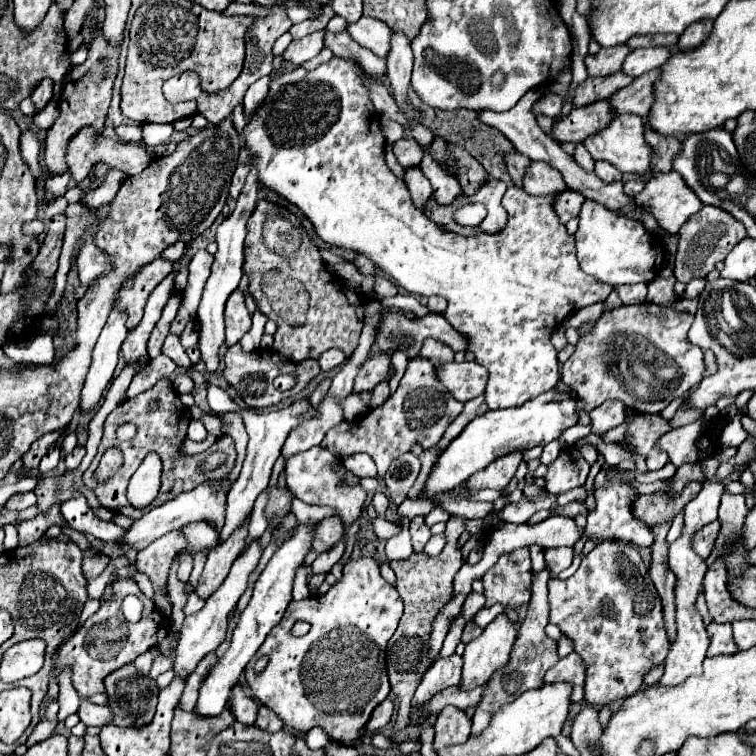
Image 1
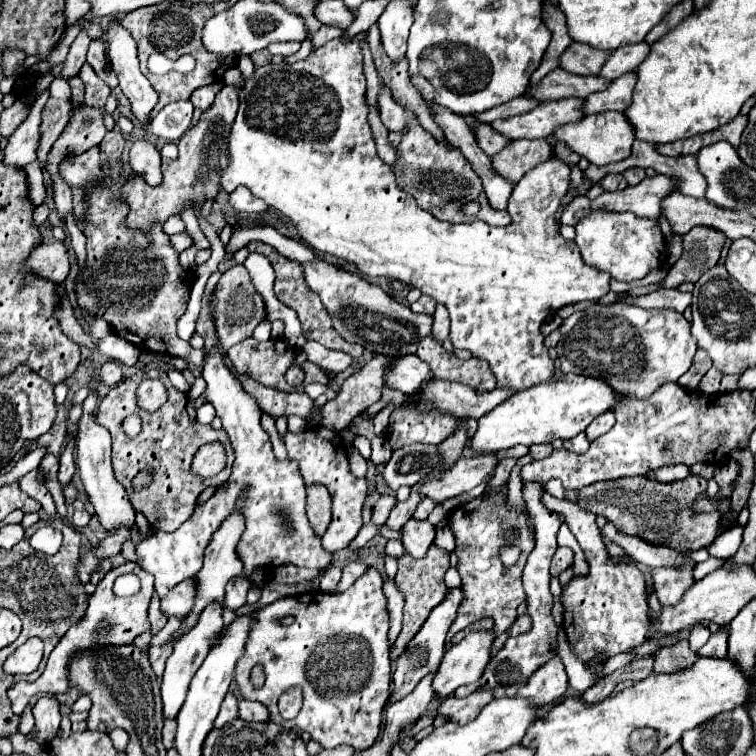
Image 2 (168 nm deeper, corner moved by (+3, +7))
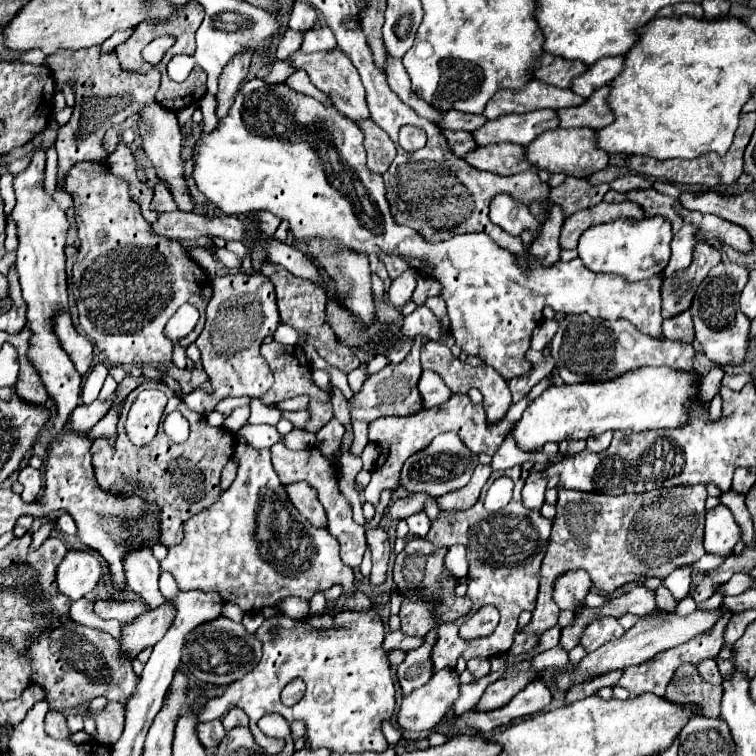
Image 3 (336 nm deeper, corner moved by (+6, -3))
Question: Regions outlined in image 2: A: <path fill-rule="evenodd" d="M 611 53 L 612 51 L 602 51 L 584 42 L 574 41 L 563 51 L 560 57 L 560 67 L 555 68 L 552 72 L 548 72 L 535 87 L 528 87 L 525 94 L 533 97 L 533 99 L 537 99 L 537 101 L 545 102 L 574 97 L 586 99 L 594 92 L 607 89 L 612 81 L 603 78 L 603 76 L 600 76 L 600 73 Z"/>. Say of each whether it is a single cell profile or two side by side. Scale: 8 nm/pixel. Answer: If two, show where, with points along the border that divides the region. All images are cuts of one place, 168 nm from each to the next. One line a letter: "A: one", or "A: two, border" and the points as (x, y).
A: two, border (559, 67), (580, 75), (599, 75)

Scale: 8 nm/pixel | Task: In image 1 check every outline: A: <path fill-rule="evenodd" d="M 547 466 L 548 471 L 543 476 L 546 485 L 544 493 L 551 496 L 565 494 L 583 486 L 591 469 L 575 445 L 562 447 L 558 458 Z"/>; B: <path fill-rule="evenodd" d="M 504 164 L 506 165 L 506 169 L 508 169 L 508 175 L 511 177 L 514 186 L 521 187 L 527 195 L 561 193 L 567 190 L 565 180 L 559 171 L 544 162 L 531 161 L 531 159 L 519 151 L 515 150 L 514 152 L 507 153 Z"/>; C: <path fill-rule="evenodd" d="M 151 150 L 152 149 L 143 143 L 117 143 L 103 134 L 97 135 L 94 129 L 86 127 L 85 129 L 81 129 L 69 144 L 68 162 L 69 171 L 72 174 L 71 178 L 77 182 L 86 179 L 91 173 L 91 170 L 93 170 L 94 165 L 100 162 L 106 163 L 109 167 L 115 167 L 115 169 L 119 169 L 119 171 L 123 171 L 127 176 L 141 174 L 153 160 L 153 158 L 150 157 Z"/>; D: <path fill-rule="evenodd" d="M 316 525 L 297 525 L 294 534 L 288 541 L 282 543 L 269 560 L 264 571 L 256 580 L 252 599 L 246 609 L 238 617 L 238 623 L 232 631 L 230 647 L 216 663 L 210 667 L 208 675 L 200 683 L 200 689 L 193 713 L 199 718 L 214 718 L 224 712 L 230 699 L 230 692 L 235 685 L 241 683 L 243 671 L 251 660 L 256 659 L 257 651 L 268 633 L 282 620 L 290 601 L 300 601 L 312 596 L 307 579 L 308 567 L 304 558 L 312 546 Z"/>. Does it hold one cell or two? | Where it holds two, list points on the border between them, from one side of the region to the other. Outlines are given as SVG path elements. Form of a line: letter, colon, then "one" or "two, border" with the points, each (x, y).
A: one
B: two, border (531, 161), (522, 172), (522, 187)
C: one
D: two, border (302, 562), (297, 567), (293, 576), (294, 579), (291, 585), (291, 597), (293, 599)

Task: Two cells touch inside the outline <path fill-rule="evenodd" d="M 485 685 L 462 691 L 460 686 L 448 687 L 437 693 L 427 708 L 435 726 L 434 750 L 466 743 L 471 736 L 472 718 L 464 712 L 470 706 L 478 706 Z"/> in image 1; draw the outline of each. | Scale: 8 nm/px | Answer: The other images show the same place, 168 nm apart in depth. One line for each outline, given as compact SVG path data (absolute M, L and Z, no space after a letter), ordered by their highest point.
M485 685L466 691L462 691L460 686L448 687L440 691L427 705L431 719L434 720L438 712L442 712L444 708L449 706L457 707L462 711L470 706L478 706L484 690Z
M449 706L437 713L433 724L436 730L433 747L437 752L442 747L466 743L471 736L473 721L461 709Z

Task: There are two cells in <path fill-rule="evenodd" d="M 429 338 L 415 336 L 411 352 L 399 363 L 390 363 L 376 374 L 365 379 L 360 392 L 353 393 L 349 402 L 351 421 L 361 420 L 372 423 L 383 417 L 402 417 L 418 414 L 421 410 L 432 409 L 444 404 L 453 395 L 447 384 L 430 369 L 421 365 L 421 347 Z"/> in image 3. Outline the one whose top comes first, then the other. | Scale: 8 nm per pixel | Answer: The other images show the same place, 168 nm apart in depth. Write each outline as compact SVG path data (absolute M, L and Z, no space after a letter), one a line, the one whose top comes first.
M415 336L411 352L402 362L390 363L380 372L371 374L370 378L365 379L360 392L353 393L353 398L349 402L351 421L361 420L372 423L378 418L411 416L425 409L418 386L423 371L421 347L428 341L427 337Z
M423 369L418 388L425 409L441 406L453 395L447 384L430 369Z

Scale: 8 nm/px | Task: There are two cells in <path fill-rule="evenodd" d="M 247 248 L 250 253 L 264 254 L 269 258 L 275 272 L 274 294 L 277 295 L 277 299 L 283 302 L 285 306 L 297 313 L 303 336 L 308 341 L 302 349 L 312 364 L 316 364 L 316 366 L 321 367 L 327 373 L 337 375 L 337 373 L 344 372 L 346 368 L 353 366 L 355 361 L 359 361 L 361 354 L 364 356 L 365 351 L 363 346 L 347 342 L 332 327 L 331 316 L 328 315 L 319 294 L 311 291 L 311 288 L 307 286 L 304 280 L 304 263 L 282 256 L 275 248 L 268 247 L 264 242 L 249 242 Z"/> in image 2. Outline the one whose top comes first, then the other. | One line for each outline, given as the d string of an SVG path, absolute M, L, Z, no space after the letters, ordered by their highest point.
M249 242L247 248L250 253L264 254L269 258L273 271L275 272L274 294L277 295L277 299L283 302L285 306L297 313L303 336L305 336L307 341L318 342L319 345L323 345L325 348L350 354L355 361L359 361L359 356L361 356L361 354L364 356L365 351L363 346L357 345L357 343L347 342L347 340L343 339L335 328L332 327L331 316L328 315L319 294L311 291L311 288L307 286L307 283L304 280L304 263L282 256L280 252L275 250L275 248L268 247L264 242Z
M314 341L306 342L302 349L312 364L316 364L327 373L337 375L337 373L344 372L346 368L353 366L355 362L350 354L325 348L325 346Z

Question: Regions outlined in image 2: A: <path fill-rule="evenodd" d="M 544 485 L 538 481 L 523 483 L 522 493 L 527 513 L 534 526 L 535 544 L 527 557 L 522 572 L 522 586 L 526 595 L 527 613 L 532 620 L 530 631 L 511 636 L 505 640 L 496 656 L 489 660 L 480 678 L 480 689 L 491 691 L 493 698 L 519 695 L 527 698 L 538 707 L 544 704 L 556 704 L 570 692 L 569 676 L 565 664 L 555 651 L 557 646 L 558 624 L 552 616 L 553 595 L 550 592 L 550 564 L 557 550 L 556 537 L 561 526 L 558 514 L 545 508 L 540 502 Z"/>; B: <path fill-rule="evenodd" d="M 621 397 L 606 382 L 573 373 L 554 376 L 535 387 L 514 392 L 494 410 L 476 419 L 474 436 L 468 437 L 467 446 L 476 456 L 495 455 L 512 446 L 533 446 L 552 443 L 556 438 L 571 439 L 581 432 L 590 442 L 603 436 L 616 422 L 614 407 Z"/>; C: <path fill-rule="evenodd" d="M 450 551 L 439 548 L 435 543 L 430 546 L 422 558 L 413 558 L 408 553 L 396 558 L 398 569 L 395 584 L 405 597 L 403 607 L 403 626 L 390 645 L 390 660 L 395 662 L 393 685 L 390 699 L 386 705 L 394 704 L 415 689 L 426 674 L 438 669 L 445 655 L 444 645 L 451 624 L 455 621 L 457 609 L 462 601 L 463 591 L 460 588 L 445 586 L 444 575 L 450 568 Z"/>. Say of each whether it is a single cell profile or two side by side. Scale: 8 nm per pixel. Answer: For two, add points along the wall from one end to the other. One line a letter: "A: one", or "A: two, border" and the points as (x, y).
A: two, border (556, 655), (546, 661), (528, 678), (518, 694)
B: two, border (613, 409), (610, 408), (599, 414), (584, 431)
C: two, border (447, 588), (440, 602), (429, 613), (396, 660)

